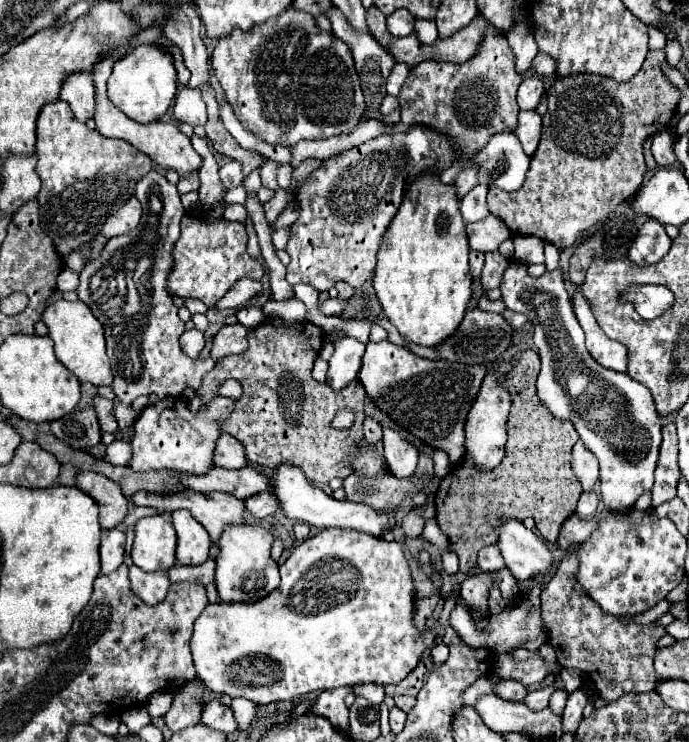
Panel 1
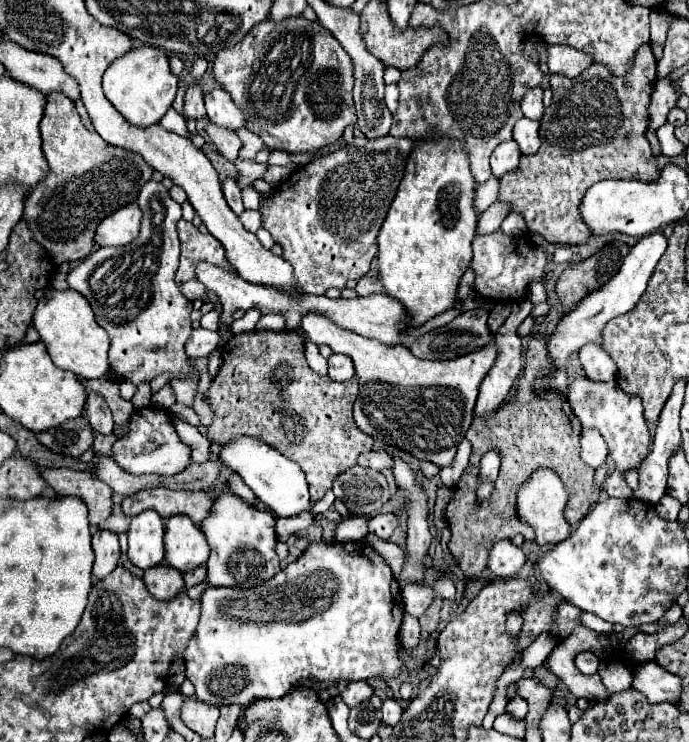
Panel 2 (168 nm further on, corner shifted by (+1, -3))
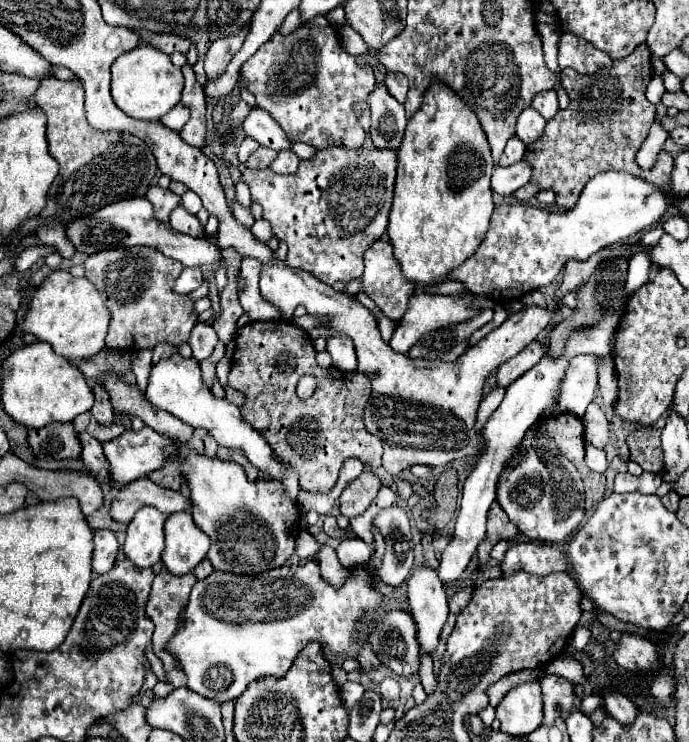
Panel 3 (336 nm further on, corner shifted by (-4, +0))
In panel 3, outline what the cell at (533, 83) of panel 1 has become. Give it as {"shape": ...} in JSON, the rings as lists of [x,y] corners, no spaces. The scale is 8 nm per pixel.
{"shape":[[[555,89],[537,93],[537,97],[533,97],[531,107],[535,107],[535,109],[543,115],[543,119],[547,119],[547,121],[549,121],[549,119],[553,119],[553,117],[555,117],[555,113],[559,111],[559,105],[557,105],[557,93],[555,93]]]}

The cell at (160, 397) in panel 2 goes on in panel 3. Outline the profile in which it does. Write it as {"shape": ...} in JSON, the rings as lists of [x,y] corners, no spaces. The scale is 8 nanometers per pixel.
{"shape":[[[175,353],[167,359],[153,363],[145,397],[153,407],[173,413],[175,417],[179,417],[181,421],[185,421],[193,429],[205,427],[217,439],[217,443],[231,447],[231,449],[241,449],[259,471],[265,471],[271,479],[281,479],[281,483],[285,485],[285,491],[293,499],[297,499],[297,493],[301,491],[299,481],[297,481],[297,473],[293,469],[289,469],[287,465],[279,465],[279,461],[273,457],[273,451],[265,443],[265,437],[261,437],[261,433],[257,433],[251,425],[245,425],[237,405],[229,403],[225,397],[217,399],[211,393],[211,389],[205,385],[203,377],[201,377],[201,365],[197,359],[193,359],[193,357],[185,359],[179,353]]]}

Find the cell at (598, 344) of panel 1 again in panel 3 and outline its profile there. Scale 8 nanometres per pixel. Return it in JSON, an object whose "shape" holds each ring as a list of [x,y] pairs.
{"shape":[[[577,355],[569,361],[565,377],[561,381],[557,403],[563,413],[575,413],[581,417],[587,405],[593,401],[597,389],[597,357]]]}

